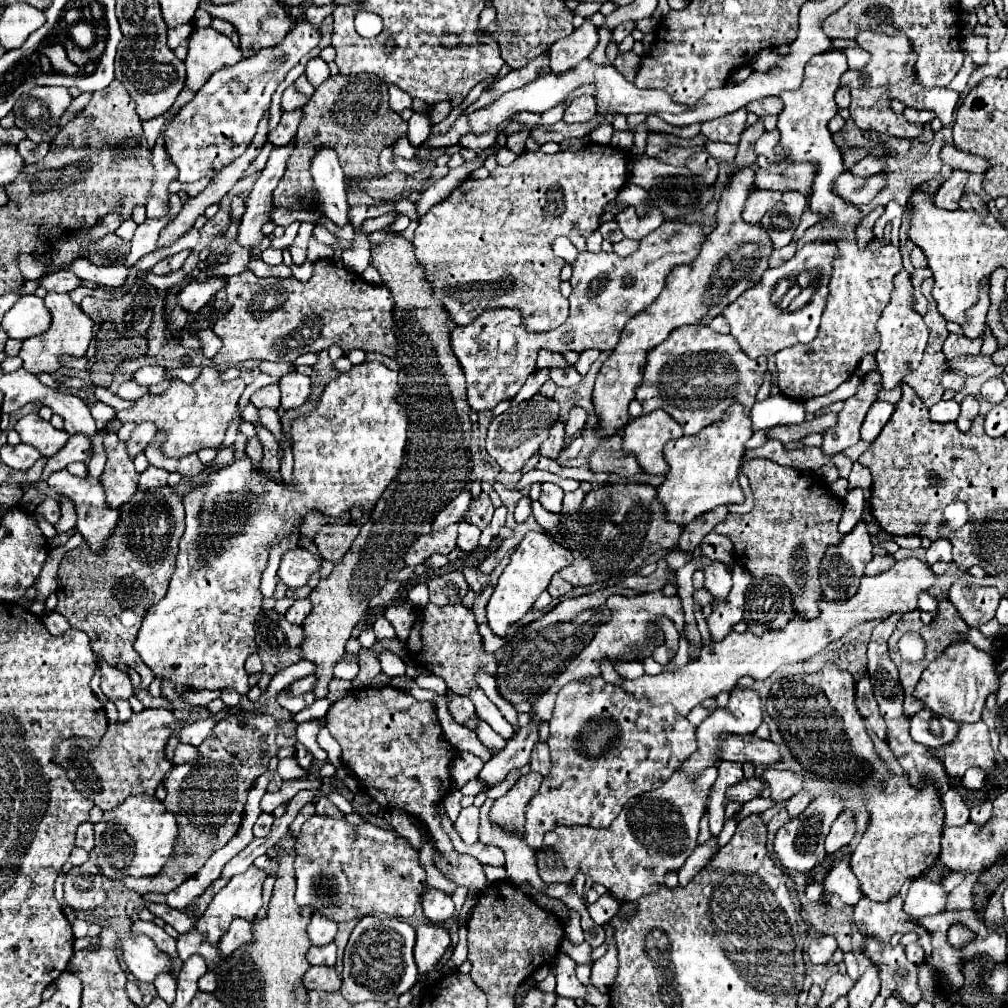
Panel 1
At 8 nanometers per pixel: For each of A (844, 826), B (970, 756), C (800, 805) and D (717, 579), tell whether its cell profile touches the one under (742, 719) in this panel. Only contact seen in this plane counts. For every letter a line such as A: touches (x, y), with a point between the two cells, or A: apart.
A: apart
B: apart
C: apart
D: apart

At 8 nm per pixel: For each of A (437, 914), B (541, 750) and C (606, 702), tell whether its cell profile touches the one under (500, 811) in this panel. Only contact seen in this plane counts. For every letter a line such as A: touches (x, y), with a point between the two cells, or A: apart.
A: apart
B: touches (538, 772)
C: touches (524, 809)

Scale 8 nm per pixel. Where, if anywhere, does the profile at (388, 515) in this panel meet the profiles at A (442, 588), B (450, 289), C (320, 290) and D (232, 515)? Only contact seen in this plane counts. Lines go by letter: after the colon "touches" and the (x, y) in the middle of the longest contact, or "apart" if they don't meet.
A: apart
B: touches (431, 285)
C: touches (393, 317)
D: touches (406, 439)

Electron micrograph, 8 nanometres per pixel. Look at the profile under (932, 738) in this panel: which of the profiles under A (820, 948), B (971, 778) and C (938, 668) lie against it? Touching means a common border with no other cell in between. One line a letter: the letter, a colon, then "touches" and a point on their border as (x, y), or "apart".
A: apart
B: apart
C: touches (941, 714)

